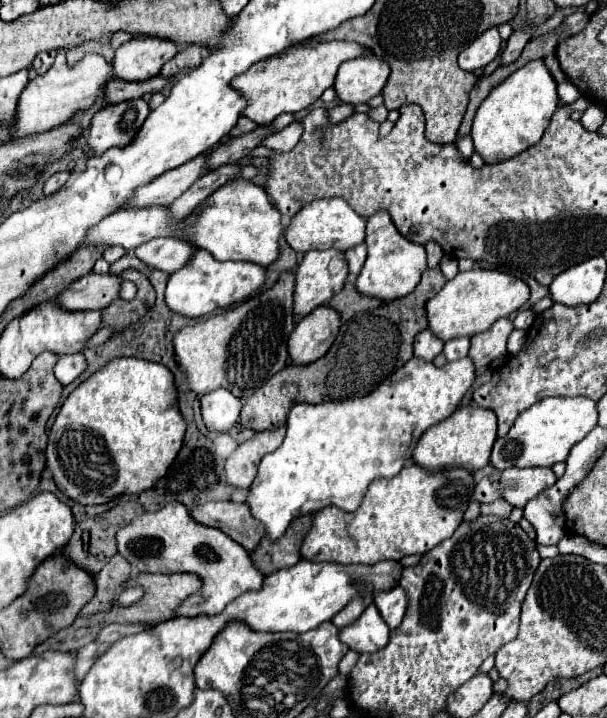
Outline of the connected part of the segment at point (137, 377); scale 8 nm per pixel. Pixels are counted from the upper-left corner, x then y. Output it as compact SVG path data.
M117 357L117 359L109 361L107 365L103 365L89 379L85 379L73 393L69 393L69 397L65 399L65 403L61 405L61 409L55 417L53 427L49 429L49 445L47 445L45 457L47 457L47 467L53 473L53 479L55 479L55 485L59 491L63 491L67 497L71 497L73 501L77 501L81 505L101 505L101 503L109 503L113 497L123 495L127 491L141 493L145 489L151 489L155 485L155 481L167 473L169 465L177 457L181 443L183 443L183 435L185 435L185 421L177 409L177 389L175 389L171 371L161 363L151 363L151 361L135 359L135 357Z

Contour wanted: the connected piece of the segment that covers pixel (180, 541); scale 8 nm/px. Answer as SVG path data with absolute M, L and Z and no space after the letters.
M167 503L163 509L155 513L143 513L141 517L135 517L131 523L121 527L117 531L117 551L123 555L133 567L137 567L141 573L195 573L203 579L203 589L189 597L179 609L179 615L185 617L199 617L199 615L217 615L225 609L225 605L231 603L231 599L237 599L239 595L247 591L257 591L261 589L263 575L255 569L255 565L249 559L249 553L245 547L235 543L231 537L227 537L223 531L199 525L191 519L189 511L181 503Z

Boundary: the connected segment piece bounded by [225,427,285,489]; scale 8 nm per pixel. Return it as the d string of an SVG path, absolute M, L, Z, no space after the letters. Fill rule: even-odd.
M279 427L277 431L255 433L253 439L239 445L225 463L227 485L237 489L247 489L257 475L257 465L261 457L265 453L275 451L281 445L283 437L285 437L285 427Z

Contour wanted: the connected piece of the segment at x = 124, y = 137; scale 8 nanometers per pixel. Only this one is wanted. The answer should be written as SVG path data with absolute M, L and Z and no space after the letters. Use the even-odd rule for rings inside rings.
M143 99L103 107L91 121L87 135L87 153L95 157L103 155L111 147L127 147L139 133L147 115L149 107Z

